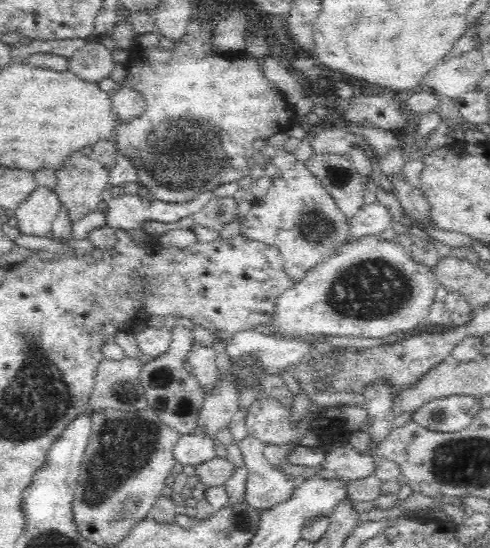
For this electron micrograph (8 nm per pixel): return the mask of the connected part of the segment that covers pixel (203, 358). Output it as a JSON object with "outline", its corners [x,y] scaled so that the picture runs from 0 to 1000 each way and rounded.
{"outline":[[[404,624],[394,628],[382,651],[394,672],[392,686],[406,693],[418,721],[441,712],[445,699],[455,693],[441,668],[441,653],[443,646],[435,635],[416,633]]]}

